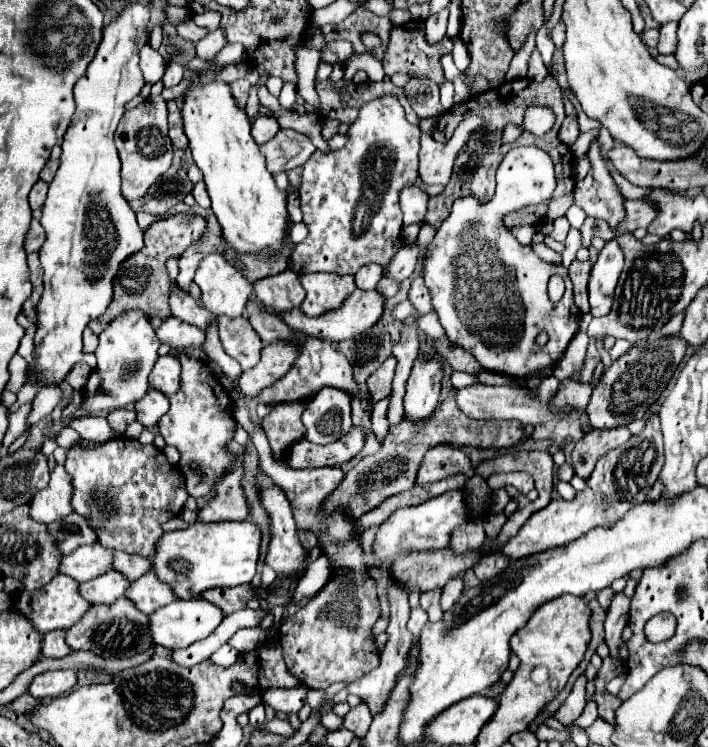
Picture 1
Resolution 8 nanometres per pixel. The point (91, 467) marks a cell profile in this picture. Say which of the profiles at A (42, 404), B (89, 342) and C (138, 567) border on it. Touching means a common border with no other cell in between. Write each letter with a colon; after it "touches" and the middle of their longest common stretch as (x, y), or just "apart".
A: apart
B: apart
C: touches (133, 554)

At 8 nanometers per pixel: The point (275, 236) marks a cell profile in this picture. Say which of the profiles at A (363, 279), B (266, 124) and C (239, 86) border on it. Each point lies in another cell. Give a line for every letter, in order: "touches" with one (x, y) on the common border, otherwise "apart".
A: apart
B: touches (252, 136)
C: touches (234, 97)

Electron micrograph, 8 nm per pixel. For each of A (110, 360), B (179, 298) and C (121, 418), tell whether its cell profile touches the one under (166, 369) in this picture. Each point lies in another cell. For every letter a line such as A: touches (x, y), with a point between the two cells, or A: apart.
A: touches (151, 371)
B: apart
C: apart

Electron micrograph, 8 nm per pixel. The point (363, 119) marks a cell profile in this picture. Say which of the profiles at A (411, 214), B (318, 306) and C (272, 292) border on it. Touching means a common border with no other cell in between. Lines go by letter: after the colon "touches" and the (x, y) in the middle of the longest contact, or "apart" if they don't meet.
A: touches (398, 202)
B: touches (327, 272)
C: touches (293, 271)

